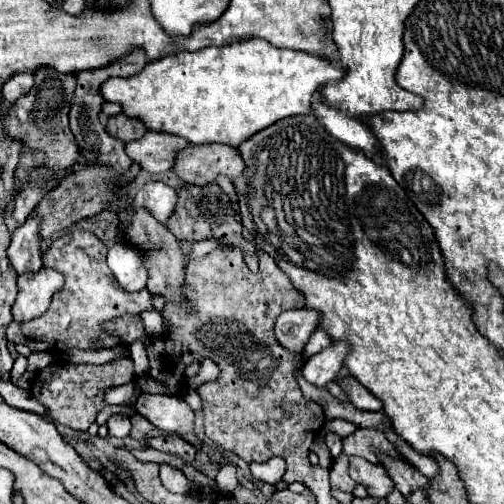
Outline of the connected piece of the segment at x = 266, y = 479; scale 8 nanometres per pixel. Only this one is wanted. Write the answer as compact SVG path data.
M271 457L271 459L265 461L265 463L251 463L249 469L251 469L251 475L253 475L255 479L259 479L259 481L263 481L263 483L269 483L269 485L275 485L277 481L283 479L287 465L285 465L285 459L281 459L281 457Z

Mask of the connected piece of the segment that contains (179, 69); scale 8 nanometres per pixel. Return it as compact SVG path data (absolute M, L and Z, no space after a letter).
M247 39L237 41L223 47L205 47L193 53L177 53L175 57L163 57L159 61L147 63L145 69L127 79L111 77L99 89L99 95L105 101L119 103L123 107L123 115L141 119L149 131L169 133L187 139L193 145L207 143L225 143L231 147L239 147L245 139L255 135L257 131L273 125L279 119L289 115L309 113L311 97L317 87L325 83L335 83L345 77L339 65L333 65L327 59L317 55L309 55L293 49L279 49L265 39Z

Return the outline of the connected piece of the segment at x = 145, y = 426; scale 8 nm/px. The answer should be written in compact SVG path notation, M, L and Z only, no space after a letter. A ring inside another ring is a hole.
M131 413L129 419L131 419L131 423L133 423L133 429L131 429L129 437L135 439L135 441L141 441L141 439L149 437L149 435L153 433L153 429L155 429L155 427L153 427L145 417L141 417L139 413Z

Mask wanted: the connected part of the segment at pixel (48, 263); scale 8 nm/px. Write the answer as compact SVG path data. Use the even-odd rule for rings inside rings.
M73 229L71 233L55 239L43 253L43 267L57 269L65 277L65 287L61 287L53 295L49 309L41 317L29 323L11 321L5 331L7 341L27 345L31 351L49 353L65 353L71 347L93 349L95 339L101 339L105 347L119 345L119 339L115 335L105 335L101 325L125 313L143 313L147 309L153 309L153 305L149 291L141 289L137 293L127 293L119 287L105 263L105 255L107 245L97 235L85 229Z

